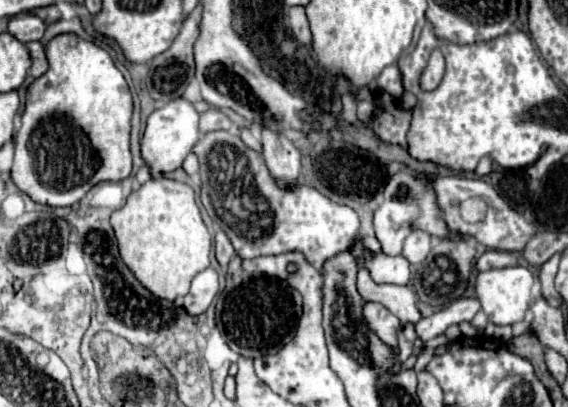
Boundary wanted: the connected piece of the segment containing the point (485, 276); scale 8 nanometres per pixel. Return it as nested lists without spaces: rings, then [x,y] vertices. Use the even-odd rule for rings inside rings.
[[[526,266],[494,268],[494,270],[486,270],[486,272],[478,272],[476,296],[490,322],[514,324],[514,322],[522,322],[526,316],[526,310],[532,300],[532,284],[534,284],[534,276],[532,276],[530,268],[526,268]]]

